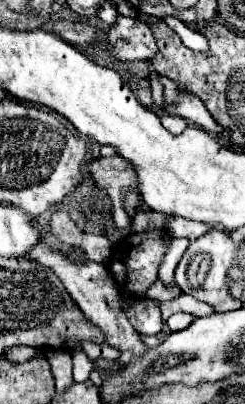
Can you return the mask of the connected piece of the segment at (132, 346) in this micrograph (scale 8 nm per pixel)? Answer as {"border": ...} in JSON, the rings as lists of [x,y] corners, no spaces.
{"border":[[[49,245],[37,247],[35,251],[31,251],[29,257],[47,265],[49,269],[53,269],[53,273],[63,281],[65,289],[69,291],[73,301],[79,305],[79,309],[85,313],[85,317],[103,331],[105,343],[115,347],[117,351],[131,351],[135,357],[141,357],[143,353],[149,351],[149,347],[143,343],[141,335],[131,327],[131,323],[127,323],[125,311],[121,309],[119,299],[117,299],[117,293],[119,293],[117,283],[111,277],[107,277],[107,269],[103,265],[93,263],[93,261],[83,263],[83,265],[73,265],[61,251],[53,249]]]}

